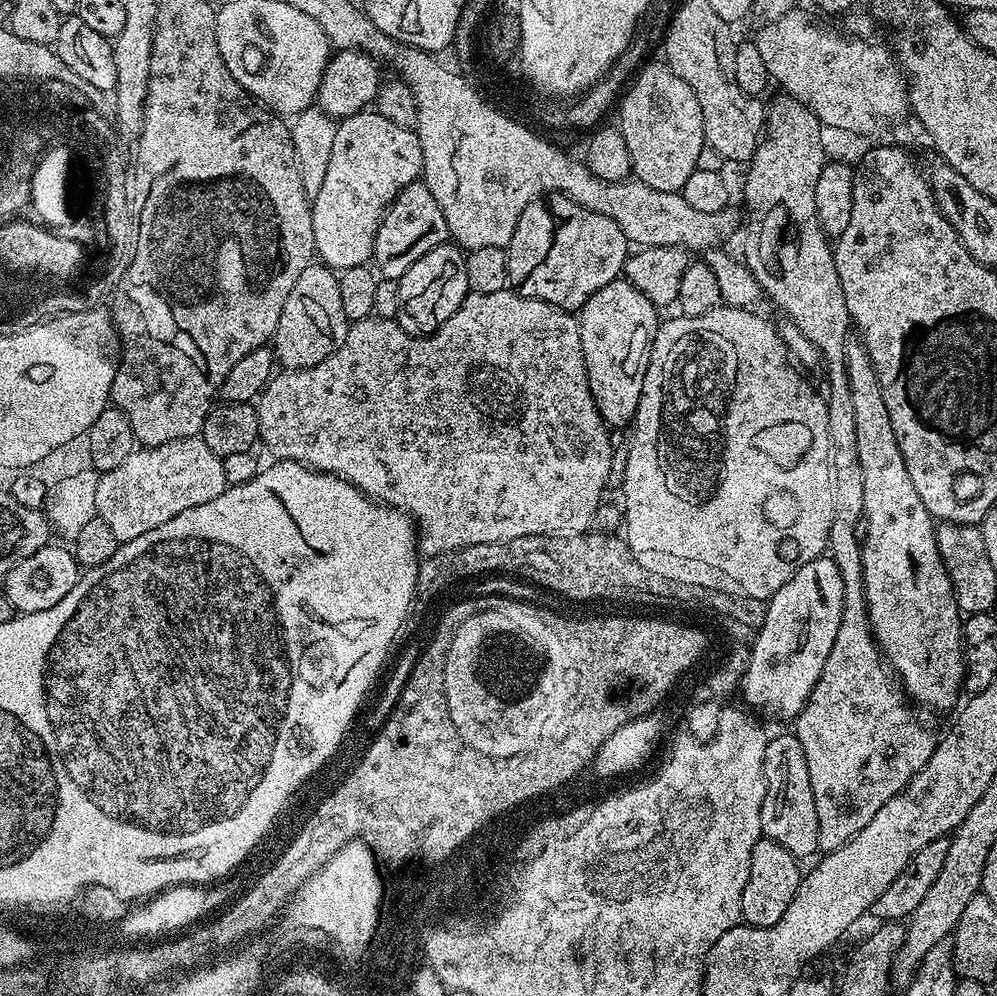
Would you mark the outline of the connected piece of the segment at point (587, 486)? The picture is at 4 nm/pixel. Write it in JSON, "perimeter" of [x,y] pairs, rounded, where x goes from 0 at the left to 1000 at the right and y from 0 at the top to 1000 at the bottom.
{"perimeter":[[[507,291],[496,293],[495,295],[470,293],[469,297],[463,303],[463,307],[459,307],[456,315],[438,333],[433,334],[431,337],[412,337],[401,330],[401,326],[396,321],[385,321],[376,315],[367,318],[366,321],[352,322],[349,326],[347,343],[343,343],[343,347],[339,347],[339,351],[335,351],[335,355],[331,355],[331,359],[323,359],[323,363],[319,363],[319,367],[278,372],[260,397],[259,405],[257,406],[257,415],[259,416],[259,428],[261,429],[261,442],[263,446],[266,446],[274,454],[274,459],[277,462],[298,462],[301,466],[307,466],[311,470],[316,470],[318,474],[330,474],[333,478],[341,478],[344,482],[351,484],[357,489],[360,494],[365,495],[366,498],[371,498],[380,505],[390,507],[394,510],[400,510],[402,514],[409,515],[413,520],[414,526],[417,528],[420,553],[426,559],[447,556],[448,554],[457,554],[459,551],[466,550],[467,548],[507,546],[525,538],[582,538],[593,531],[596,512],[600,512],[600,508],[607,501],[606,489],[609,488],[610,477],[614,474],[615,435],[612,433],[610,427],[606,425],[605,420],[600,416],[600,408],[590,391],[588,363],[584,359],[584,339],[582,338],[581,320],[573,312],[557,309],[554,305],[537,301],[531,297],[523,297],[517,291]]]}

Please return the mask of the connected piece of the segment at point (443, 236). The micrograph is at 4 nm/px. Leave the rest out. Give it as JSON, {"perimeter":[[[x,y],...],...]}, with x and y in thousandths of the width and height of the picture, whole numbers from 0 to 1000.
{"perimeter":[[[419,180],[397,196],[379,227],[379,235],[375,239],[373,252],[376,272],[384,280],[401,282],[407,275],[407,271],[411,271],[411,267],[415,267],[415,263],[423,259],[423,255],[431,255],[435,247],[450,244],[450,241],[443,207],[439,207],[435,195],[431,195],[424,180]]]}

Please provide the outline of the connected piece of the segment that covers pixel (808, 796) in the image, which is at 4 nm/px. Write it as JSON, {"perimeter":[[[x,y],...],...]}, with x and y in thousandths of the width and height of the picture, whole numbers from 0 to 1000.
{"perimeter":[[[793,734],[783,739],[775,738],[768,749],[766,762],[768,777],[768,801],[764,801],[764,836],[769,842],[780,845],[784,853],[792,853],[799,861],[817,860],[822,855],[820,849],[820,813],[816,813],[816,793],[812,789],[812,773],[808,773],[808,757],[804,757],[804,745]]]}

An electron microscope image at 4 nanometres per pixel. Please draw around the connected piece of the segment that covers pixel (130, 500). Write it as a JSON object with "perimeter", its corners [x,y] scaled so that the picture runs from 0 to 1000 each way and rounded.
{"perimeter":[[[201,438],[179,440],[175,444],[166,444],[162,448],[146,450],[137,449],[124,464],[119,465],[114,472],[100,475],[98,493],[94,499],[96,517],[110,528],[114,540],[118,544],[139,540],[149,532],[158,532],[162,524],[171,524],[183,512],[191,512],[191,508],[203,508],[203,504],[211,504],[211,500],[219,500],[225,491],[230,489],[227,484],[227,472],[222,458],[215,456],[211,448]]]}

